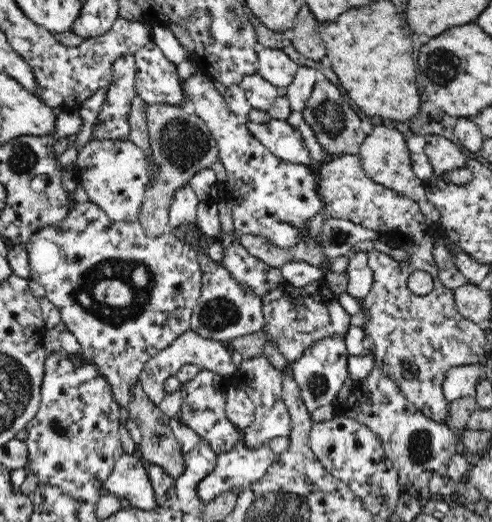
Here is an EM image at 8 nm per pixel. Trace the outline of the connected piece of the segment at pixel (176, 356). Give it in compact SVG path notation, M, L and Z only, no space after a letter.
M190 329L178 339L175 339L165 350L159 351L145 363L140 375L139 386L142 387L150 401L159 406L165 396L164 383L166 379L174 376L186 364L214 371L220 376L226 377L229 381L233 381L237 373L237 366L231 358L231 348L227 344L213 339L206 339Z

